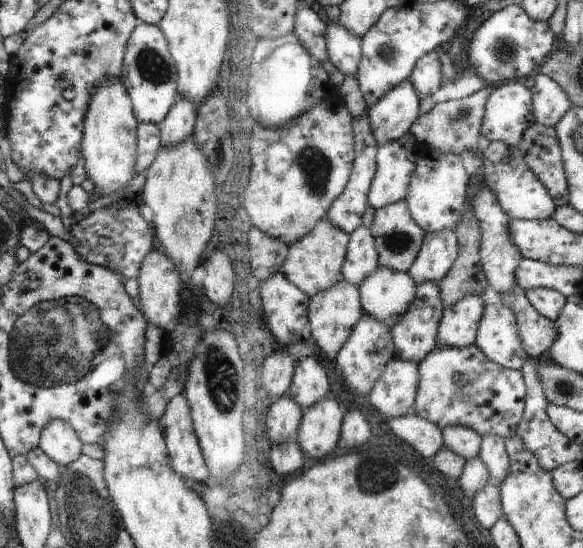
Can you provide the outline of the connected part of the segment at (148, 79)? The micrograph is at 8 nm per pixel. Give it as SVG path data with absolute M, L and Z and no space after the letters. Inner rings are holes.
M140 23L134 28L125 47L119 77L131 99L137 121L159 125L177 100L178 90L175 61L157 25Z

